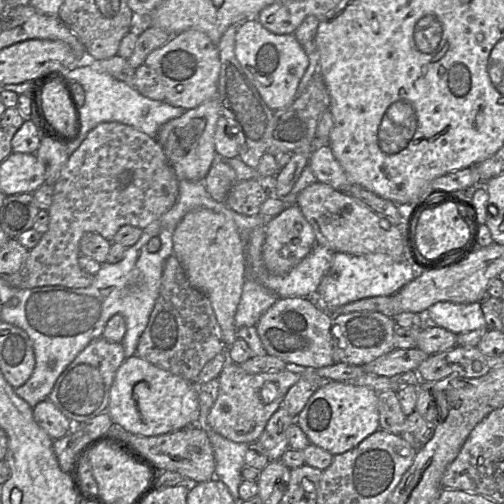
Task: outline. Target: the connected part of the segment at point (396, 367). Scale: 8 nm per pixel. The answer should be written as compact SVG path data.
M397 348L363 366L366 373L393 377L407 371L417 371L419 365L428 357L416 348Z

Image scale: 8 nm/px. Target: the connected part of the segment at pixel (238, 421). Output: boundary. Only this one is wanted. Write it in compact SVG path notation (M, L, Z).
M228 361L217 377L218 393L207 416L208 427L237 443L256 442L272 414L280 408L287 391L299 379L300 370L297 368L251 374L238 364Z

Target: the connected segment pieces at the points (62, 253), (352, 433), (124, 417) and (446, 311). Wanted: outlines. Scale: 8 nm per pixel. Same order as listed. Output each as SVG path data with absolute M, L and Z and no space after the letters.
M102 122L93 128L81 145L69 156L59 178L53 185L52 204L48 209L49 227L39 243L29 250L20 269L4 279L19 289L60 285L69 288L88 287L94 275L83 271L79 264L79 244L85 233L97 232L112 242L116 232L124 225L144 229L161 215L169 211L178 198L179 180L162 147L155 138L120 122Z
M325 381L307 400L295 423L311 444L340 455L356 447L379 427L378 392L366 386Z
M136 354L126 358L115 373L107 412L114 424L143 436L157 436L197 425L199 400L196 385Z
M436 302L427 309L424 318L428 324L442 327L456 335L486 327L480 302Z

